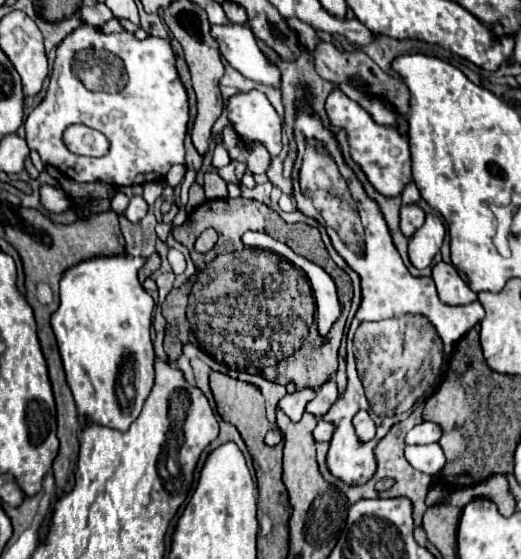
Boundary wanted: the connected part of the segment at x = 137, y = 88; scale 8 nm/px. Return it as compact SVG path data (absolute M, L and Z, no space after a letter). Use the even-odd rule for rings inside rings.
M79 25L71 33L63 37L63 41L57 45L57 57L55 57L53 71L50 75L49 86L45 99L35 107L35 111L25 121L27 131L27 145L35 149L41 155L41 161L47 165L57 167L63 175L71 177L73 181L81 183L93 183L101 181L115 187L127 187L127 185L143 185L147 181L163 181L167 171L173 165L185 165L185 147L183 137L187 133L187 121L189 121L189 101L187 91L181 83L181 77L175 67L175 55L171 51L171 45L167 39L161 37L149 37L145 41L135 39L133 33L101 33L97 27L91 25ZM89 49L105 49L119 57L127 71L127 83L117 93L105 93L105 91L89 91L73 71L75 57L89 57ZM73 123L83 123L87 127L99 129L109 139L109 151L103 157L83 157L71 153L63 143L63 131L65 127Z

